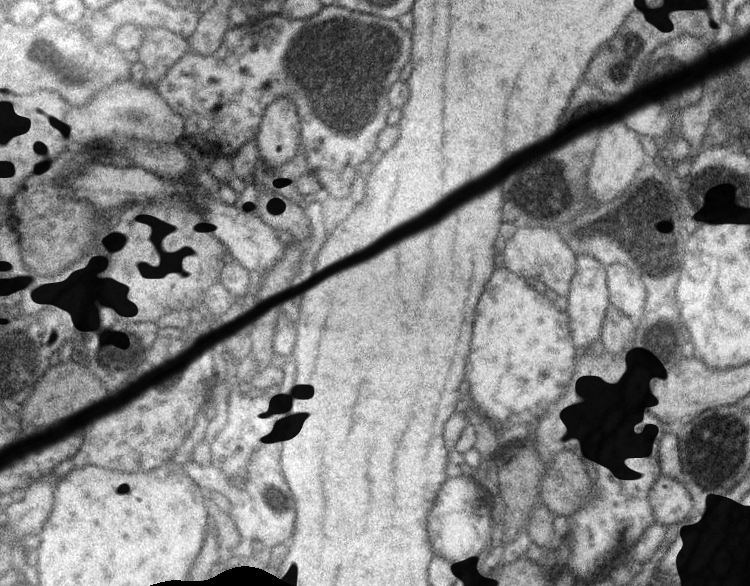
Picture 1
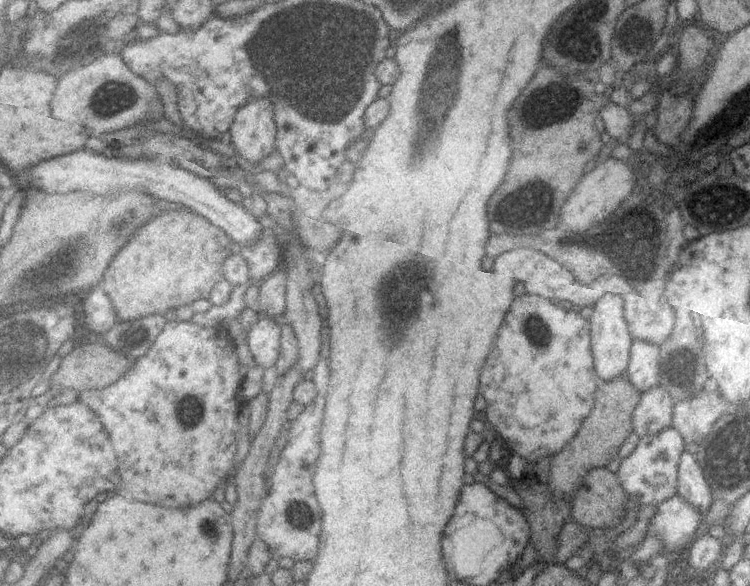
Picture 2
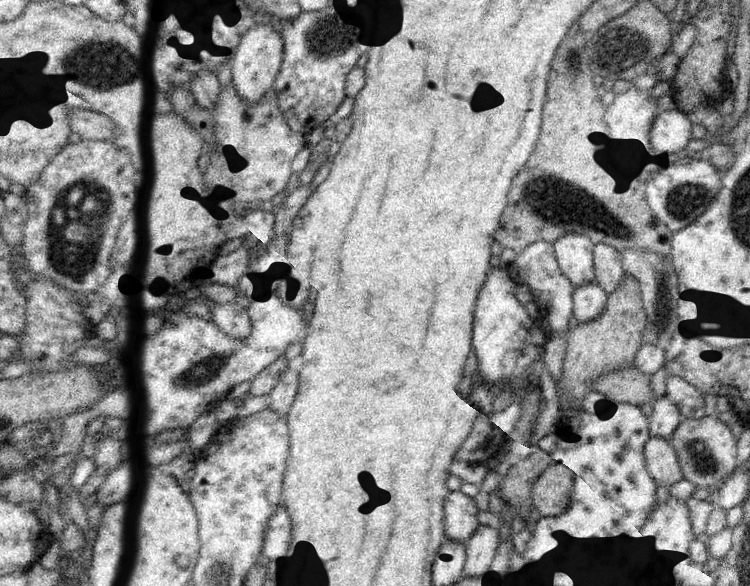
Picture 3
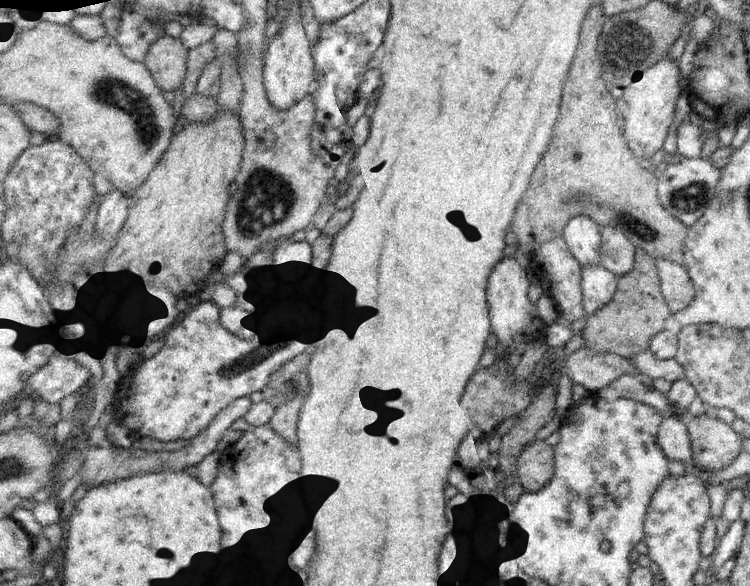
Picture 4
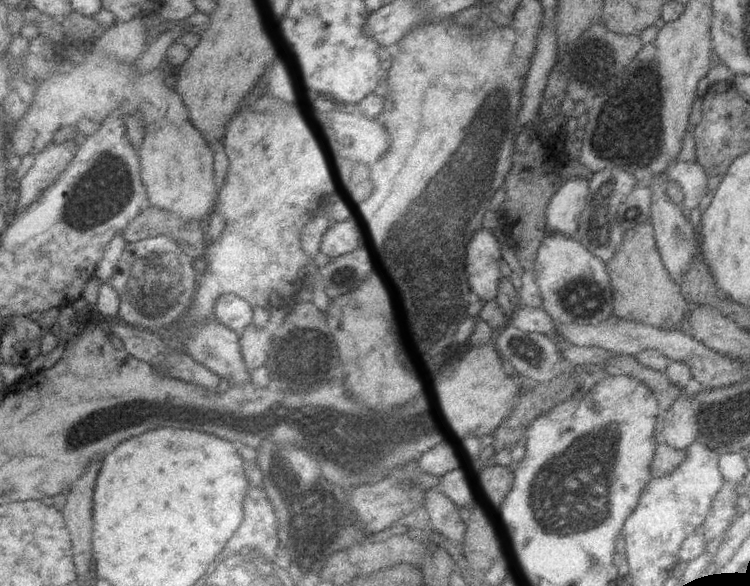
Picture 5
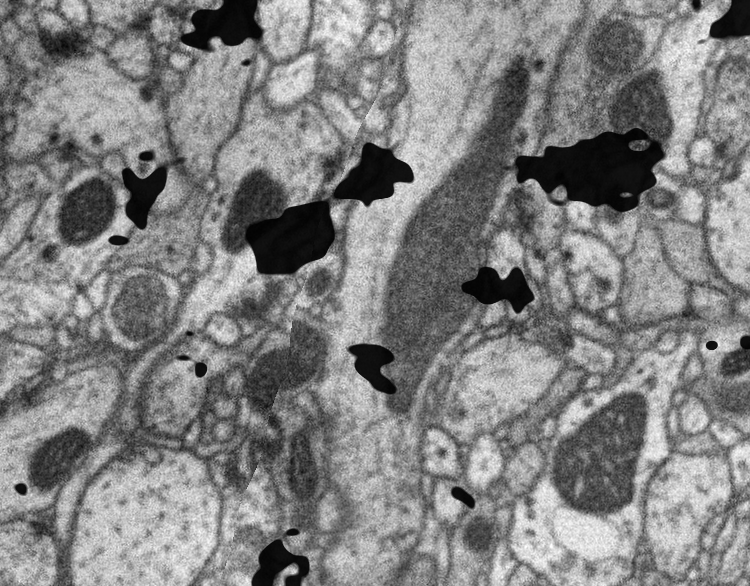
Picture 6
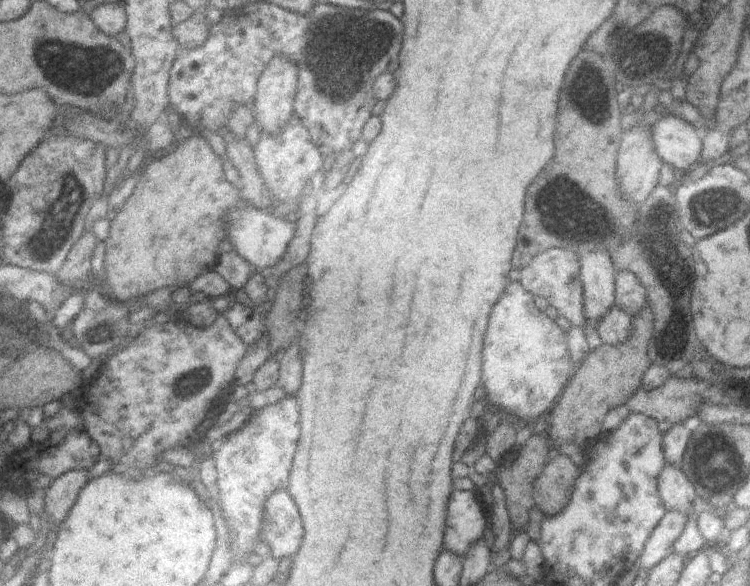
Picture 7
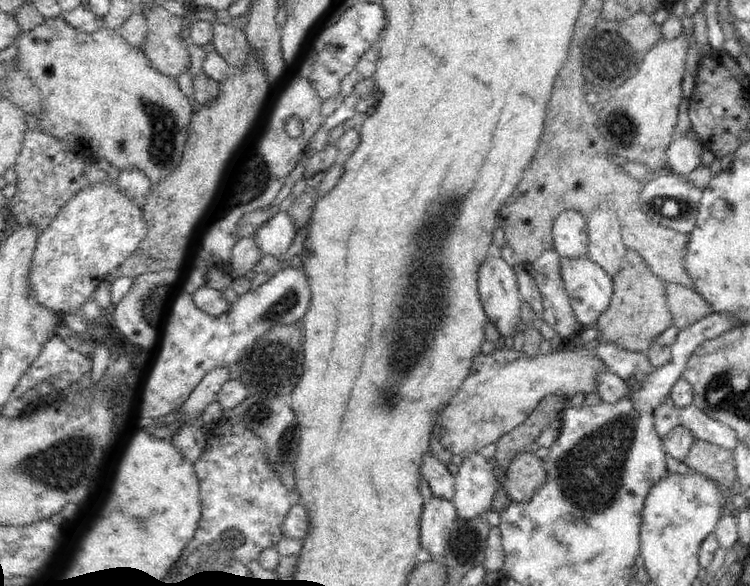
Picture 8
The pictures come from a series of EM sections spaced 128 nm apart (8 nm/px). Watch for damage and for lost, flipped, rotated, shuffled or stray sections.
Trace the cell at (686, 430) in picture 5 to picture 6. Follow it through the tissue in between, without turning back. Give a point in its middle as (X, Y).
(693, 418)

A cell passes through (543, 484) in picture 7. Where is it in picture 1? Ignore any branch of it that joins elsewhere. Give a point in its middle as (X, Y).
(564, 492)

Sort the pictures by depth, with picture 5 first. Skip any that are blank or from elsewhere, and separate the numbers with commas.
5, 6, 8, 4, 3, 7, 1, 2

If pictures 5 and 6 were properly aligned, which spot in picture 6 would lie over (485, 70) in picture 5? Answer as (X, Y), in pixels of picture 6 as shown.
(501, 51)

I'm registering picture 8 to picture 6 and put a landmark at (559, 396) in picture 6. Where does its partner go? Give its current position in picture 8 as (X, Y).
(550, 406)

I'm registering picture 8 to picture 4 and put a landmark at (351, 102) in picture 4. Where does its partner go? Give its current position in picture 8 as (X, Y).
(337, 108)

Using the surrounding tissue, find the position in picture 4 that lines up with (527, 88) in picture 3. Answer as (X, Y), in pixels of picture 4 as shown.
(543, 83)

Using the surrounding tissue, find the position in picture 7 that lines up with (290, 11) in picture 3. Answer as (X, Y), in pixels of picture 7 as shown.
(311, 21)

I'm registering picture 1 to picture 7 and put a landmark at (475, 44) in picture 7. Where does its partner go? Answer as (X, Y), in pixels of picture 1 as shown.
(480, 53)

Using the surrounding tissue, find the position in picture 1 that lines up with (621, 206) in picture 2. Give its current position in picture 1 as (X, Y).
(627, 192)

